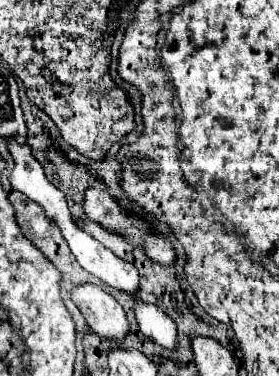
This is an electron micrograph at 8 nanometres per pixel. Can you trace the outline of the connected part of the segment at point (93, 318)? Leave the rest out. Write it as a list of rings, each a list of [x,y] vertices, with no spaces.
[[[80,285],[72,291],[72,301],[84,319],[102,339],[122,341],[130,333],[130,323],[122,305],[96,285]]]

